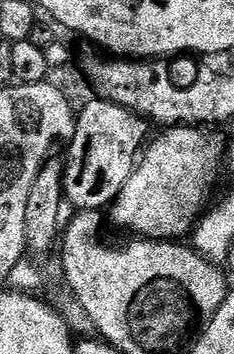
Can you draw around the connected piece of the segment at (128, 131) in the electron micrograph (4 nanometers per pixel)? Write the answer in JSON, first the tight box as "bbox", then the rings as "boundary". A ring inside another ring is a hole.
{"bbox":[67,99,150,211],"boundary":[[[89,99],[85,110],[76,114],[77,126],[75,135],[67,143],[69,157],[67,156],[67,201],[74,205],[77,211],[105,211],[112,206],[117,197],[127,187],[127,183],[133,179],[133,173],[137,170],[139,158],[150,140],[150,122],[140,117],[137,113],[127,111],[123,107],[115,107],[115,103]]]}

